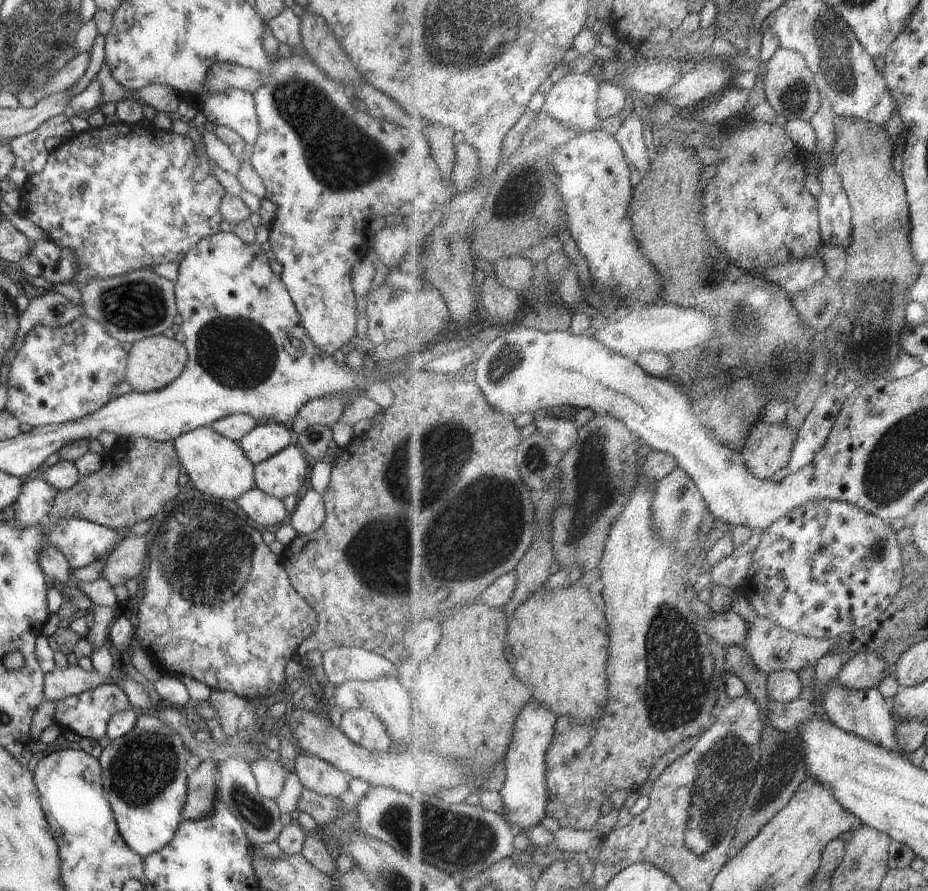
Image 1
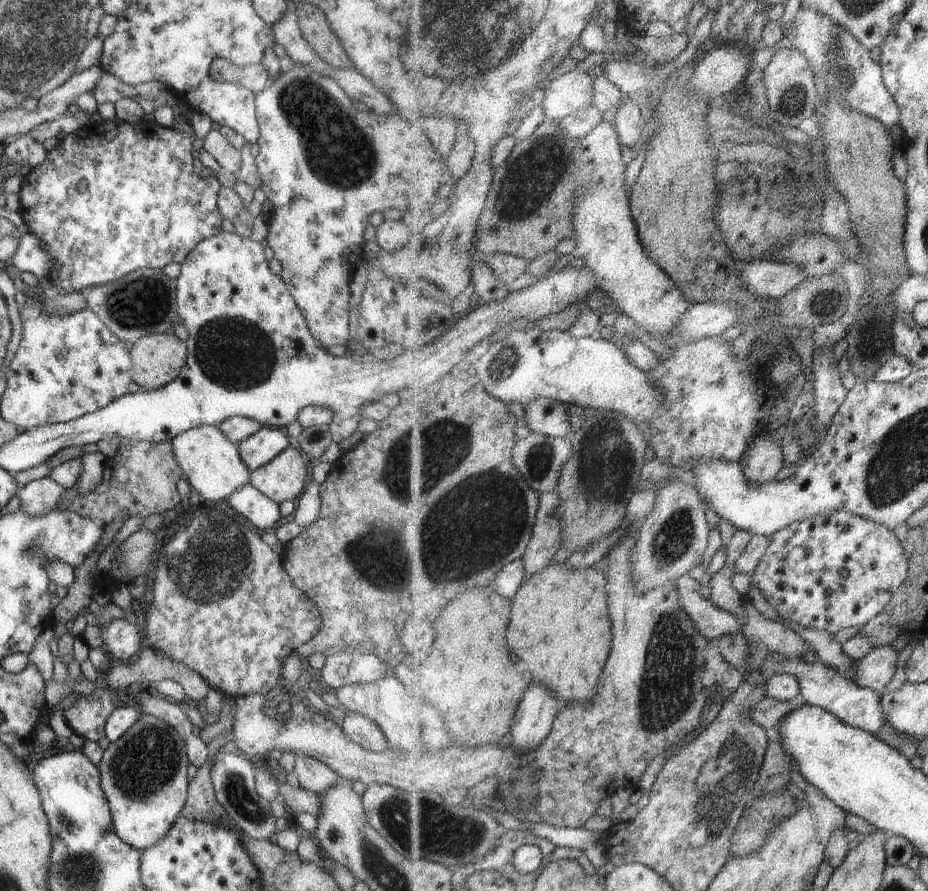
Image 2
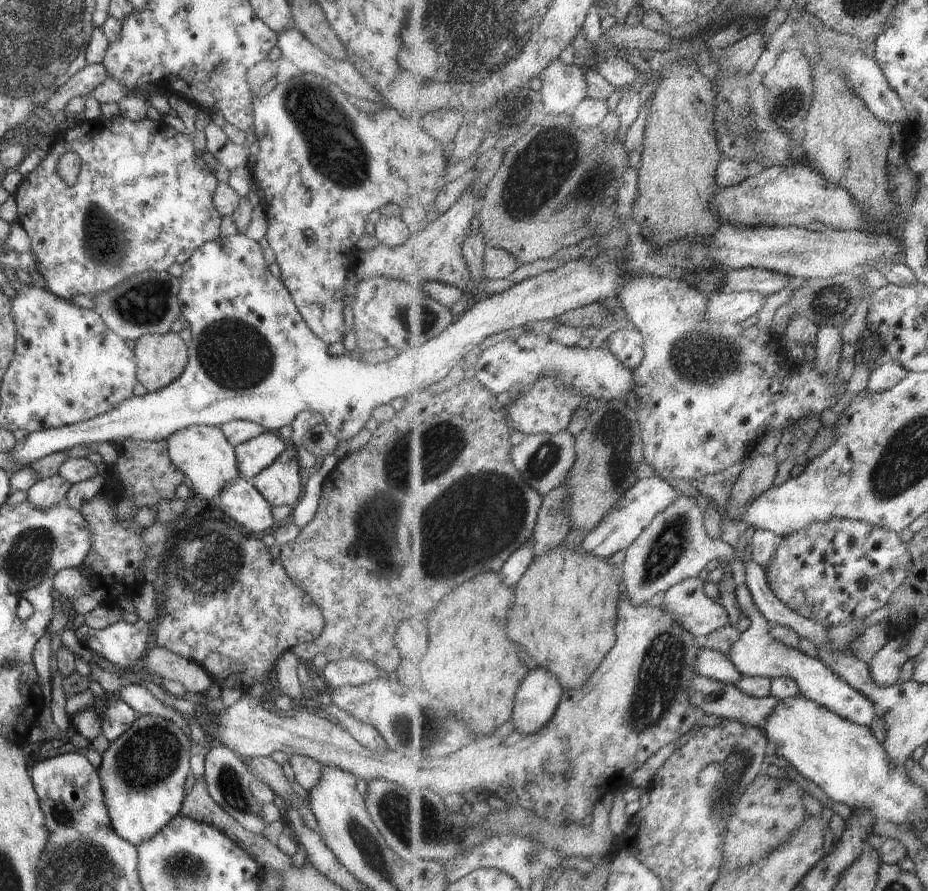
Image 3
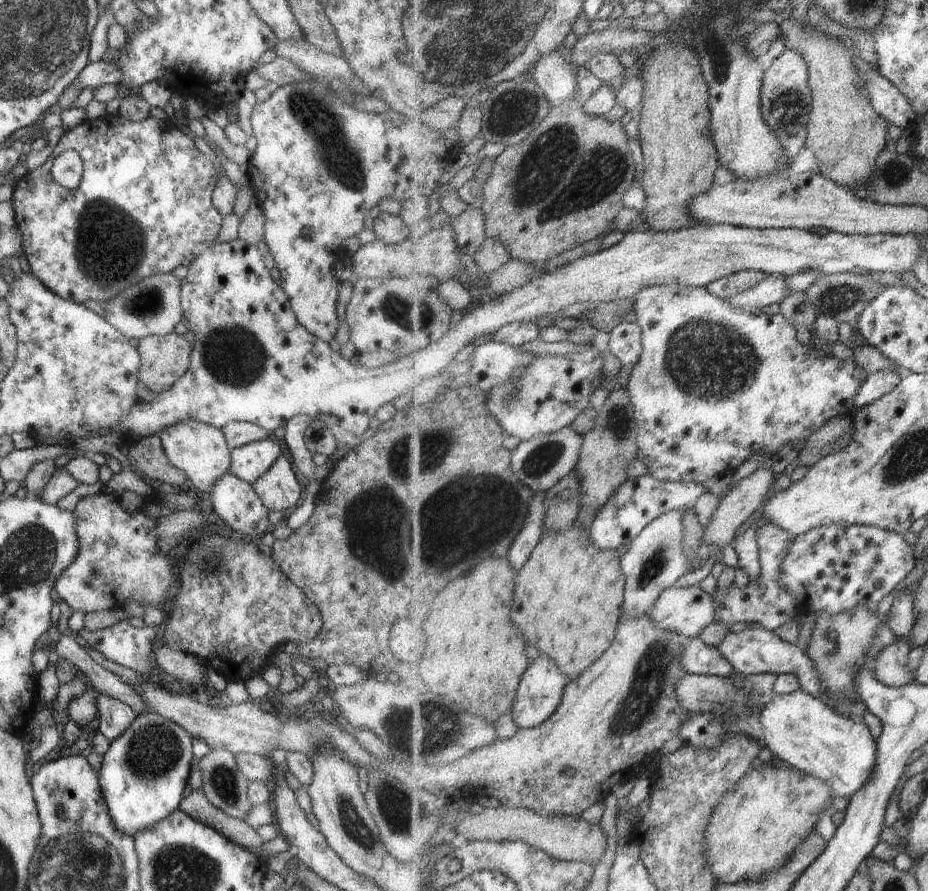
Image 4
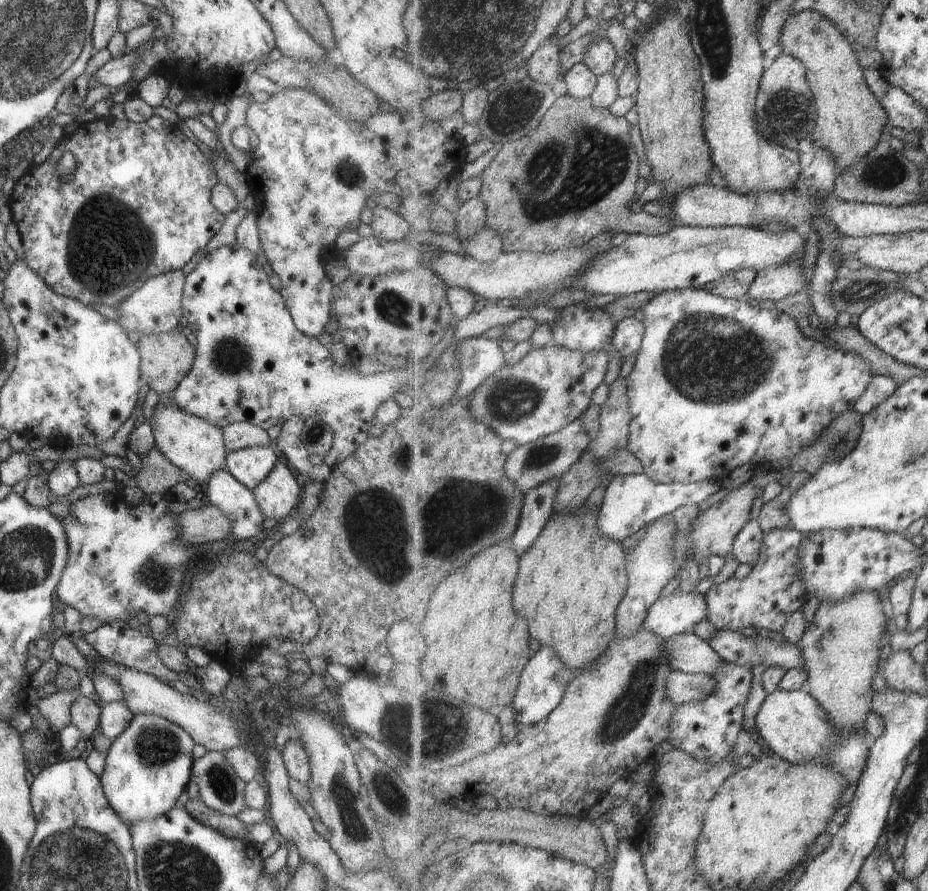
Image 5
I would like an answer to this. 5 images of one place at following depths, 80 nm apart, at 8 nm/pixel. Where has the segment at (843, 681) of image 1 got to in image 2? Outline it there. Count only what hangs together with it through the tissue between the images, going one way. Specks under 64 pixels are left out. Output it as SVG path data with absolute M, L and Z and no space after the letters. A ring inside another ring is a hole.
M888 646L876 647L870 650L863 658L855 660L857 676L853 682L861 688L870 688L882 693L891 678L895 676L899 662L899 652Z

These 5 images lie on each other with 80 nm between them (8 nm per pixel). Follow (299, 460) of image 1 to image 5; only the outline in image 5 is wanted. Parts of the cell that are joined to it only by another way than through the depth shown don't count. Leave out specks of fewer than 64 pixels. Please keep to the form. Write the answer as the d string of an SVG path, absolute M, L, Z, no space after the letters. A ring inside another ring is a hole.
M276 462L263 480L252 490L263 518L283 520L297 506L299 486L283 462Z

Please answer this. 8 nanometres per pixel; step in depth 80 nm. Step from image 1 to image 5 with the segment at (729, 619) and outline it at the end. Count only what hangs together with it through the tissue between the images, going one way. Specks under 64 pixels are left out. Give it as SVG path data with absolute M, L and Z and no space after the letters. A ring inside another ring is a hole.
M672 590L669 596L659 597L651 605L644 626L660 637L669 639L681 633L694 632L694 626L707 618L705 594Z

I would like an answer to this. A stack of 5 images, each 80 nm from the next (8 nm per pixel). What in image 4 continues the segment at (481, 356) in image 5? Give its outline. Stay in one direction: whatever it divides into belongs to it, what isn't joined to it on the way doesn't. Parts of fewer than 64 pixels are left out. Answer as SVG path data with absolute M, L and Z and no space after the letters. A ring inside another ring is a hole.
M499 342L477 345L472 354L468 378L471 385L487 392L490 388L507 382L519 366L523 370L535 358L521 348Z

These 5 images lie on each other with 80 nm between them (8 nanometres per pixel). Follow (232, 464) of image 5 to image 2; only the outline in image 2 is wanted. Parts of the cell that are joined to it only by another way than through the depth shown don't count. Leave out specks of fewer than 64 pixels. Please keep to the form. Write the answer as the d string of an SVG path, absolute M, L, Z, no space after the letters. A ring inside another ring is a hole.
M261 426L257 432L238 442L237 448L241 460L251 472L275 458L281 450L289 446L287 435L280 432L281 428Z

